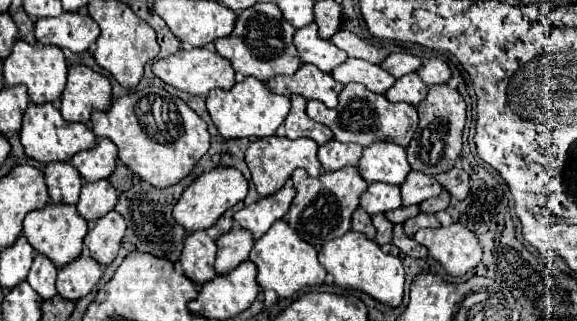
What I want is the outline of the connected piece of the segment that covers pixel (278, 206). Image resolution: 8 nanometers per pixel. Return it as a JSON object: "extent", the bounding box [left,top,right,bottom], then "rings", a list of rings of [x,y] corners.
{"extent":[234,185,294,239],"rings":[[[284,185],[280,191],[276,191],[274,195],[262,197],[256,203],[240,209],[234,213],[234,223],[242,229],[252,231],[254,239],[262,237],[274,221],[282,219],[288,211],[290,201],[294,199],[294,187],[292,185]]]}

